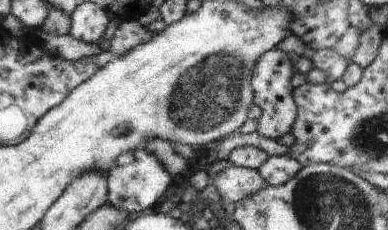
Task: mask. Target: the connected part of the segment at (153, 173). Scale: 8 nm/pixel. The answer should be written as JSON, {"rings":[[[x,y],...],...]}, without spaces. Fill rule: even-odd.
{"rings":[[[143,147],[120,154],[111,167],[108,168],[108,203],[128,213],[144,214],[154,210],[160,202],[163,193],[174,181],[168,170],[157,160],[153,153]]]}

